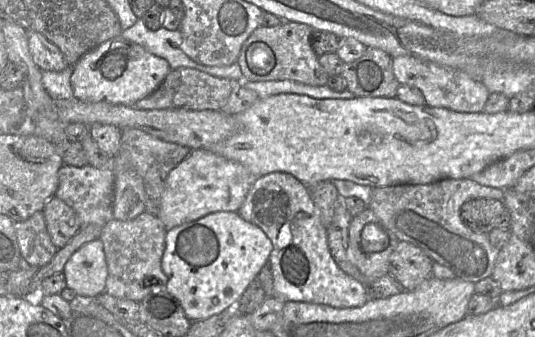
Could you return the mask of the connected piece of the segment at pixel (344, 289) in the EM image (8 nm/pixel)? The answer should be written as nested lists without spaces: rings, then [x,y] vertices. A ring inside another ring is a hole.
[[[272,172],[254,178],[238,214],[245,221],[259,227],[272,243],[268,264],[272,270],[275,298],[283,302],[326,304],[336,308],[360,307],[369,300],[365,283],[346,274],[335,262],[328,246],[327,227],[320,220],[308,186],[293,175]]]

